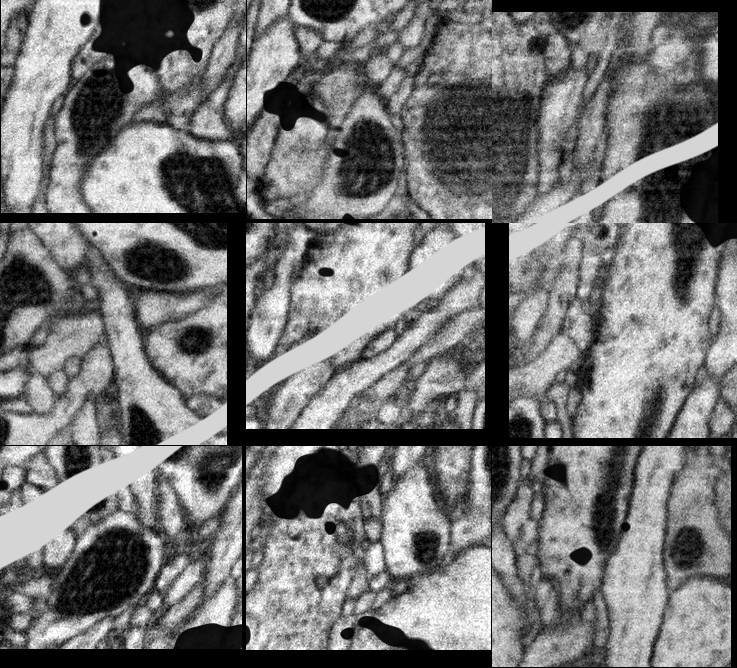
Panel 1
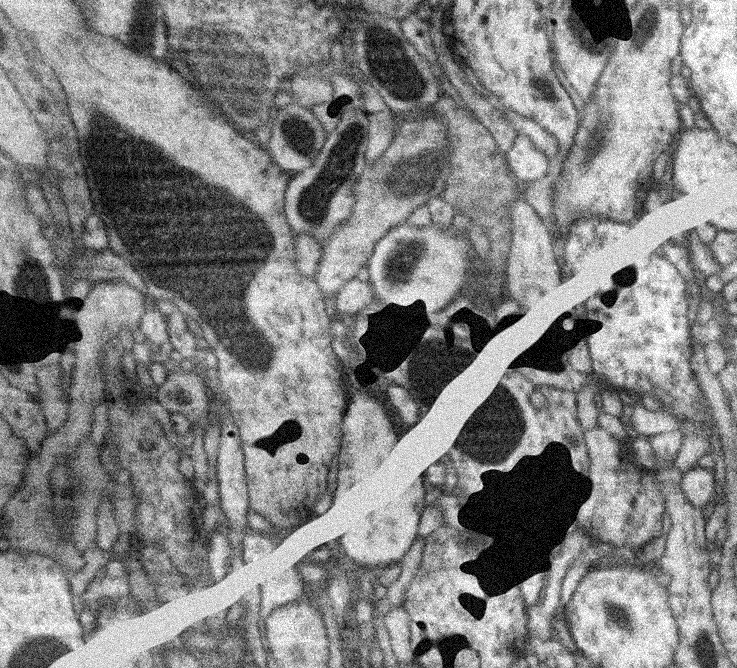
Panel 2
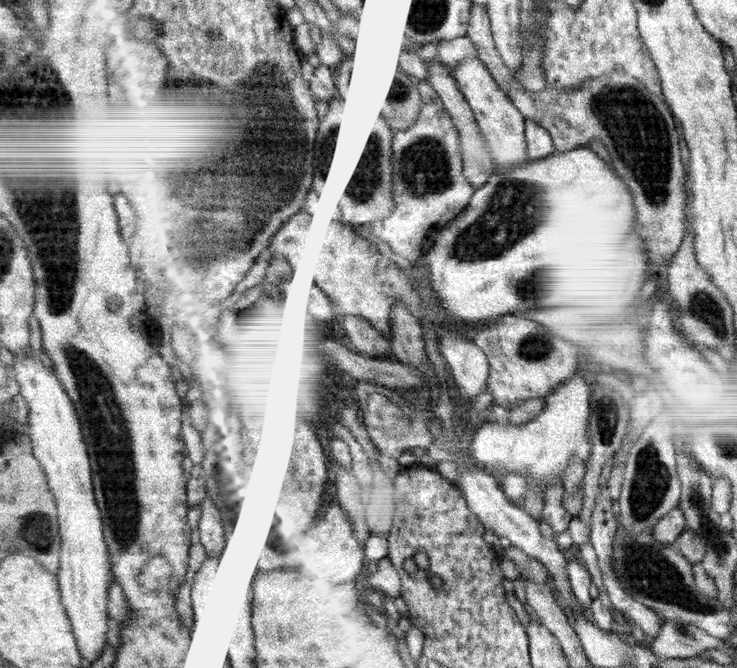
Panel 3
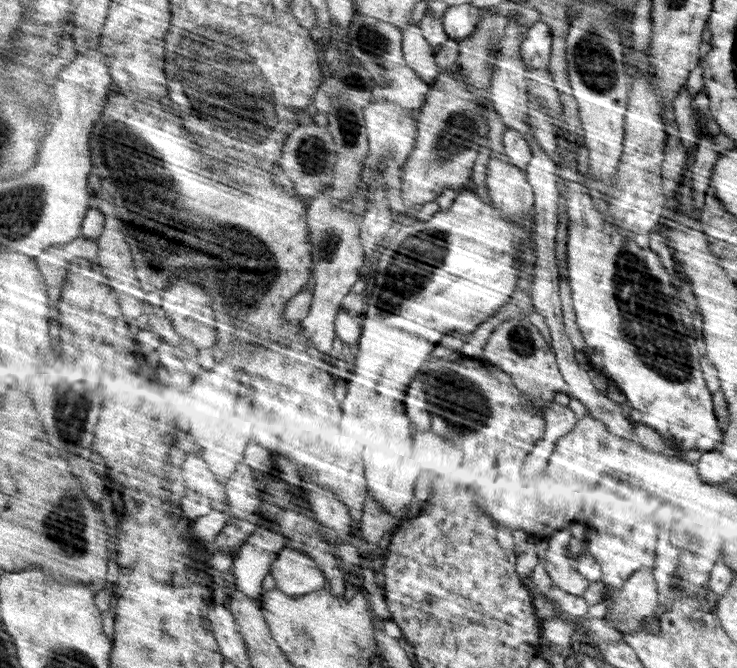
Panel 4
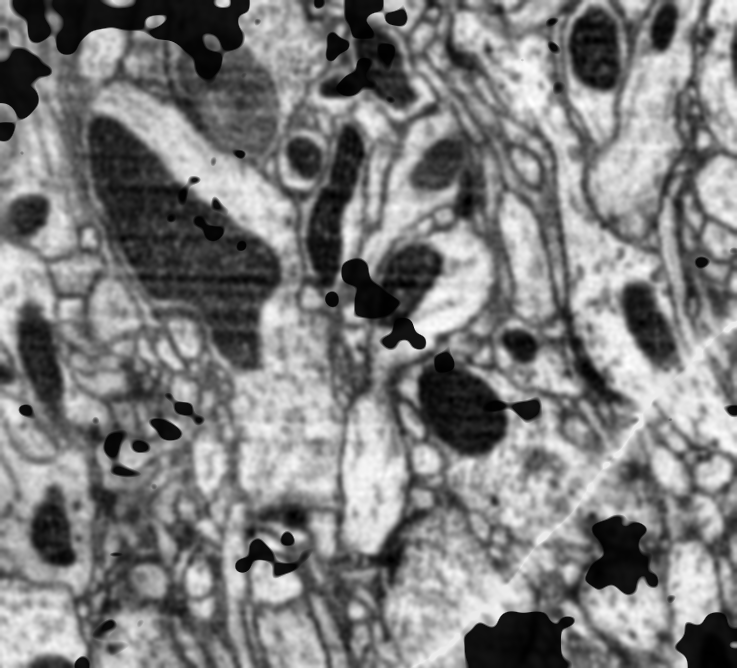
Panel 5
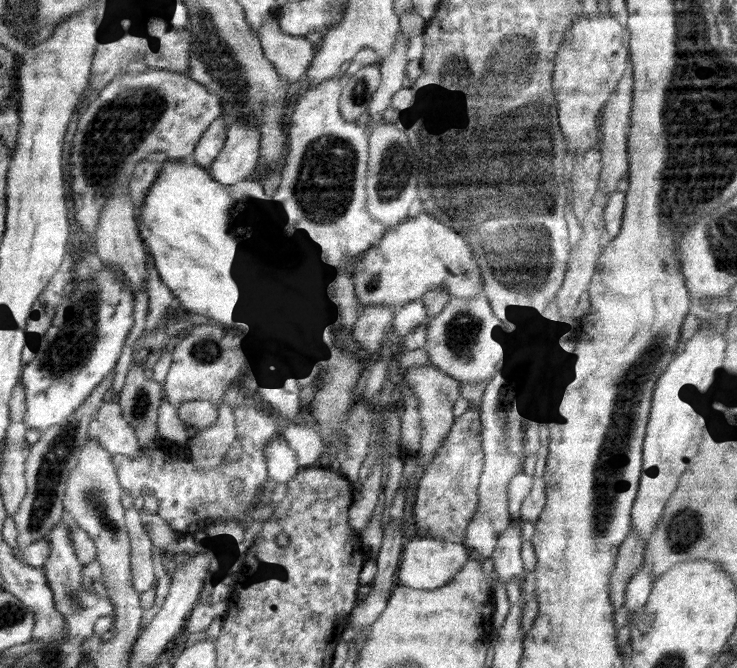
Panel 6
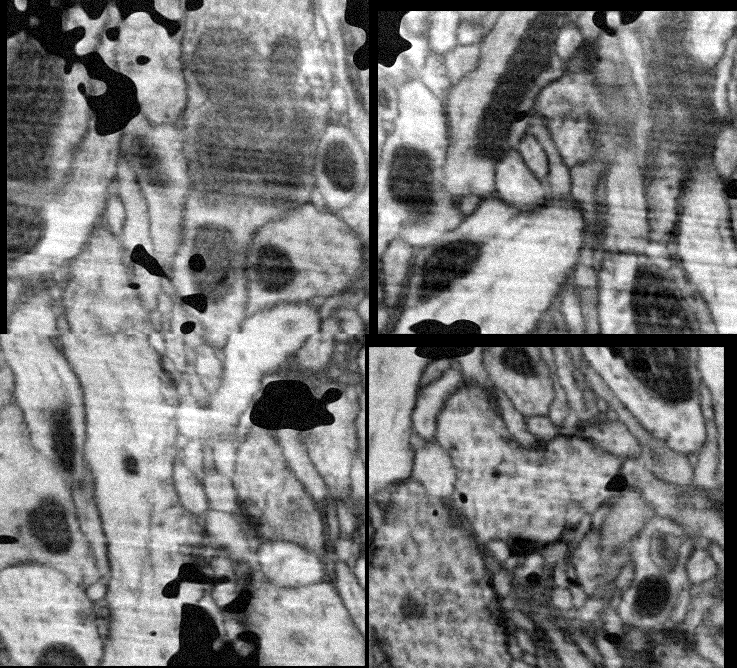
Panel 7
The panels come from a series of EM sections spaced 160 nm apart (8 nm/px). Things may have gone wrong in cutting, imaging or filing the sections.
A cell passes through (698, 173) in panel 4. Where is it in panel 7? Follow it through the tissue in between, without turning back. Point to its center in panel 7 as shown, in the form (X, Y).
(728, 149)

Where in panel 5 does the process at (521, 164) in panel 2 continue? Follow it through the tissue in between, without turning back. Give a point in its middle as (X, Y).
(526, 163)

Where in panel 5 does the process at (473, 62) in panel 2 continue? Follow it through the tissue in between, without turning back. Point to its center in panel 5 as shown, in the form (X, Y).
(621, 309)

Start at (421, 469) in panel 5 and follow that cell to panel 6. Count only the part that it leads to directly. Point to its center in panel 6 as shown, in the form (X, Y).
(280, 465)

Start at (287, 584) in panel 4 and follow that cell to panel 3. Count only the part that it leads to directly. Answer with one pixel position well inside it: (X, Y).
(327, 553)

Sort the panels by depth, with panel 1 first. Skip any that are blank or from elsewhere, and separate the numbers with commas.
1, 3, 6, 7, 4, 5, 2

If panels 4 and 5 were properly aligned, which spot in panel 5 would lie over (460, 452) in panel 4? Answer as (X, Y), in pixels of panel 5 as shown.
(463, 457)

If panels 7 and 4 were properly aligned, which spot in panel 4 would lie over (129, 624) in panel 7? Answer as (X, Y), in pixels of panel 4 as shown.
(142, 629)

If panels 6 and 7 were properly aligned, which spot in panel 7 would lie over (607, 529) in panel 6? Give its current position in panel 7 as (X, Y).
(125, 526)

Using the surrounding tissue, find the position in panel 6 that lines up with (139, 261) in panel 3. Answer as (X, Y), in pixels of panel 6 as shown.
(589, 258)

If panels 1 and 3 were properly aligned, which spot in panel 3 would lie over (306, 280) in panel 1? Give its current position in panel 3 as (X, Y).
(419, 302)

